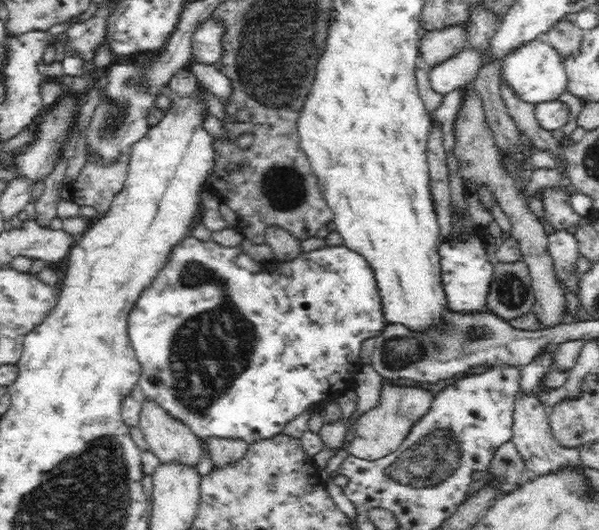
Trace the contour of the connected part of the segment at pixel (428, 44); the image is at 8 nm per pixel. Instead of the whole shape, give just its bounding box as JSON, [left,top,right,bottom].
[418,27,468,70]

